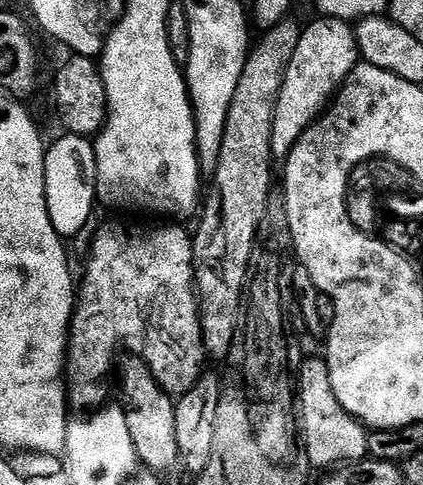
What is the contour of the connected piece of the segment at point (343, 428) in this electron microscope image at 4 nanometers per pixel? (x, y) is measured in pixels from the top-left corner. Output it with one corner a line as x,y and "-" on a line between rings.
303,358
296,380
296,403
300,408
300,442
311,468
337,469
343,465
358,463
369,456
368,428
359,419
351,417
348,409
344,409
336,399
325,358

